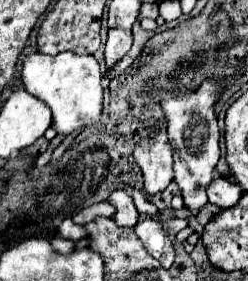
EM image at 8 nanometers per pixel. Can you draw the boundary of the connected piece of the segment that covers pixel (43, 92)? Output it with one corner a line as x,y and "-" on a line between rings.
32,53
24,59
22,83
28,93
40,97
52,111
52,127
58,135
68,137
70,133
98,125
102,119
102,73
94,55
76,55
76,53
58,53
56,57
44,53

